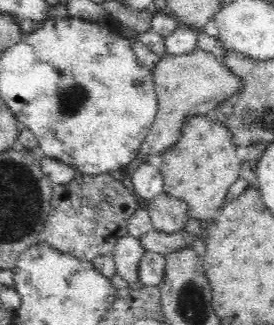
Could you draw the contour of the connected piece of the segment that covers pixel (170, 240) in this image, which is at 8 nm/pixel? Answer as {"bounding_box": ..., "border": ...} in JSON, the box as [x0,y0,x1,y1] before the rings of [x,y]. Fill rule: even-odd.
{"bounding_box":[140,229,197,255],"border":[[[152,229],[146,236],[140,238],[140,243],[145,251],[160,253],[163,255],[176,252],[180,248],[191,246],[197,239],[189,229],[178,231],[175,233],[166,233],[160,230]]]}

